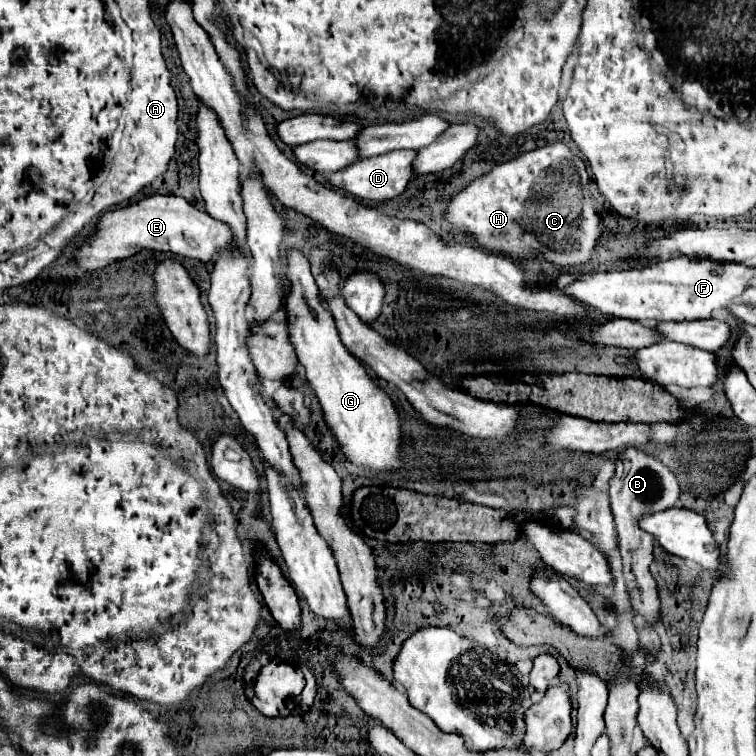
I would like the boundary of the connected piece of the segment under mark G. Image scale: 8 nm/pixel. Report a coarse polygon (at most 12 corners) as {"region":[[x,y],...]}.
{"region":[[286,251],[298,363],[346,457],[402,469],[390,397],[340,343],[310,263]]}

